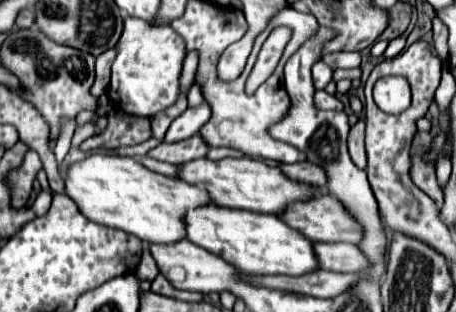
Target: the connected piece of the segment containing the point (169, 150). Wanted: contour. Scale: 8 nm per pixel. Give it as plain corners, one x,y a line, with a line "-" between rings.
197,134
195,138
187,138
187,140
175,142
175,144
161,142
153,150
149,150
147,156
155,158
155,160
161,160
161,162
171,162
171,164
181,166
183,162
191,162
191,160
203,158
205,152
207,152
207,144

